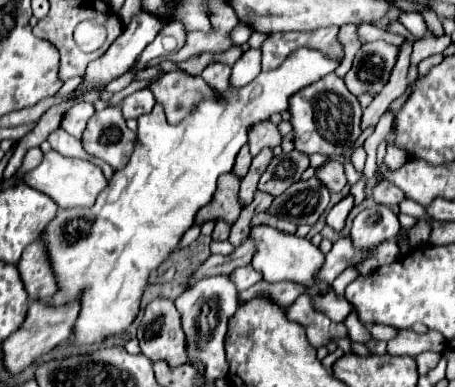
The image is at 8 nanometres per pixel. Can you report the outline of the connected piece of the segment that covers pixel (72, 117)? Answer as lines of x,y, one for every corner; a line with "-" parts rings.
88,101
76,103
70,111
68,111
68,121
62,121
62,129
68,131
70,135
74,135
76,139
82,139
82,133
86,129
88,119
94,115
94,105

